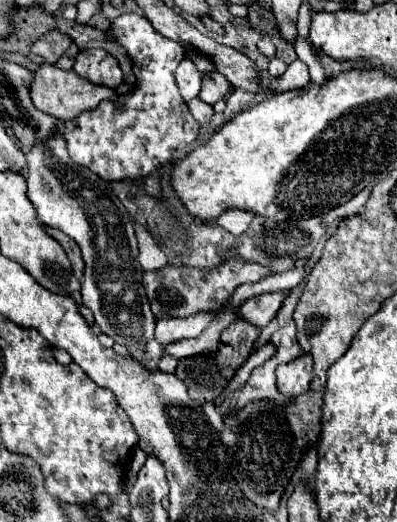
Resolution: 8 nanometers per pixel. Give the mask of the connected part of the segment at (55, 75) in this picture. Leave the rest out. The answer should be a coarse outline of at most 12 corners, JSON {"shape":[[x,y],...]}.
{"shape":[[42,64],[31,80],[33,104],[71,120],[115,98],[73,70]]}

